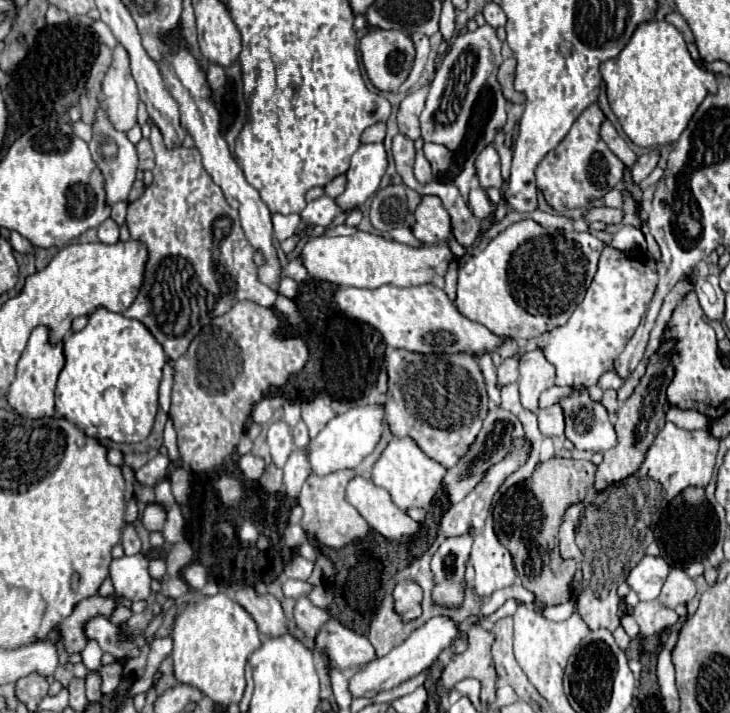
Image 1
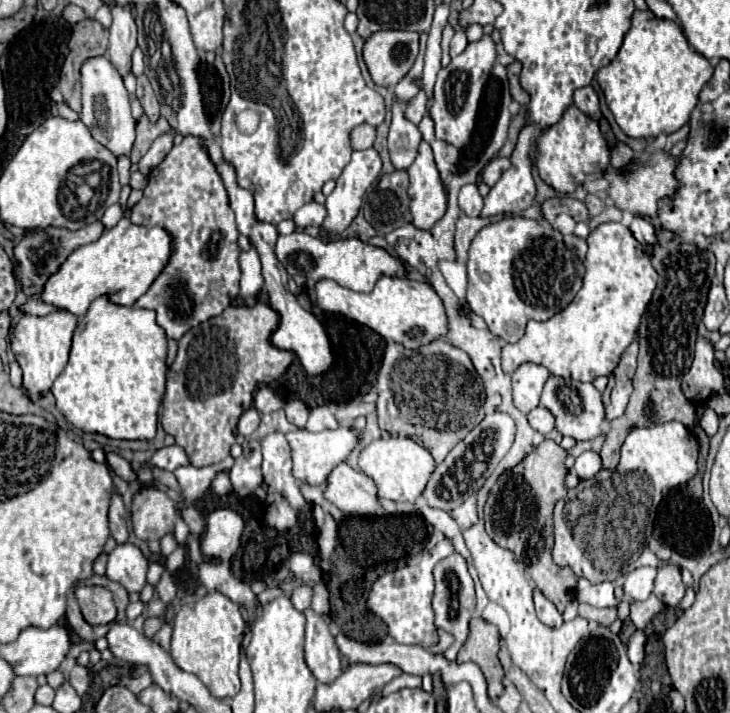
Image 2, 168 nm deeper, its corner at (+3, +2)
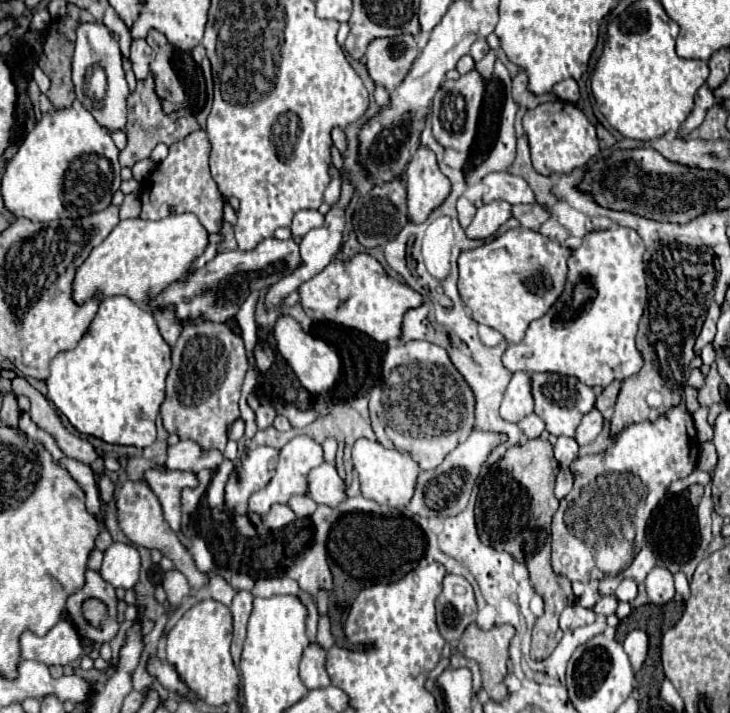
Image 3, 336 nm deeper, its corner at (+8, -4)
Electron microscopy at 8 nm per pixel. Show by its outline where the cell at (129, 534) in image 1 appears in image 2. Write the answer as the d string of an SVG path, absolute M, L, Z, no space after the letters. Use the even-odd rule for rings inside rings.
M112 494L108 522L110 522L110 534L116 538L118 544L128 542L128 530L126 530L126 518L124 516L126 516L126 510L124 510L120 494Z

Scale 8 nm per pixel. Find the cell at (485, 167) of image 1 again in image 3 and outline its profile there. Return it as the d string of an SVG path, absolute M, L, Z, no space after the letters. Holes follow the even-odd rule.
M491 172L481 180L481 184L487 188L487 192L483 194L485 204L493 202L497 198L507 200L511 204L535 202L535 196L533 196L533 190L529 188L529 184L523 178L513 176L509 172Z

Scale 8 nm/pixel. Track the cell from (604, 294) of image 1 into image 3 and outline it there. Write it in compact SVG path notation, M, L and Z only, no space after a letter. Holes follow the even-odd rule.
M609 228L589 232L583 236L583 244L571 252L569 276L565 290L557 304L541 318L529 324L525 338L507 346L503 354L503 366L509 372L557 372L561 376L575 376L587 386L607 386L613 380L627 380L641 368L641 356L635 348L637 324L647 304L643 240L633 228Z

